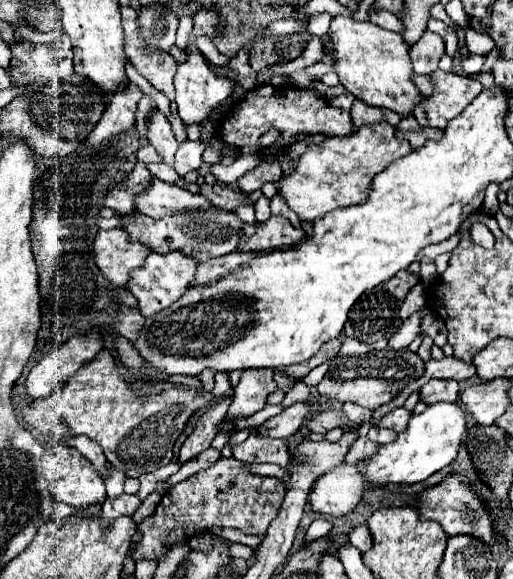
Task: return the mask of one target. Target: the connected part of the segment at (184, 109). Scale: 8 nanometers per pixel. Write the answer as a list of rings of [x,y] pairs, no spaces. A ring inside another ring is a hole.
[[[190,45],[186,49],[188,53],[188,59],[186,63],[178,65],[178,73],[174,77],[174,85],[176,85],[176,105],[178,105],[178,115],[184,123],[184,127],[190,127],[194,123],[202,123],[210,117],[210,113],[220,107],[220,103],[224,103],[232,91],[232,83],[222,79],[222,77],[216,77],[214,73],[210,73],[208,69],[208,61],[204,59],[204,55],[194,47]]]

